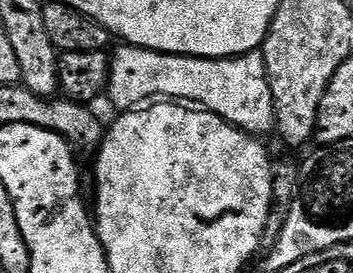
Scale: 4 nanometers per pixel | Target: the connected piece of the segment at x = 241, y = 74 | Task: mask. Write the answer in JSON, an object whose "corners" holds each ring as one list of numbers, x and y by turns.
{"corners":[[119,45,110,61,111,74,107,76,105,95,120,112,138,108,144,101,158,97,163,101,198,105,248,135,263,137,267,130,274,128,273,97,269,93,265,61,259,51,233,55,229,59,202,59,196,55,170,55,144,47]]}

